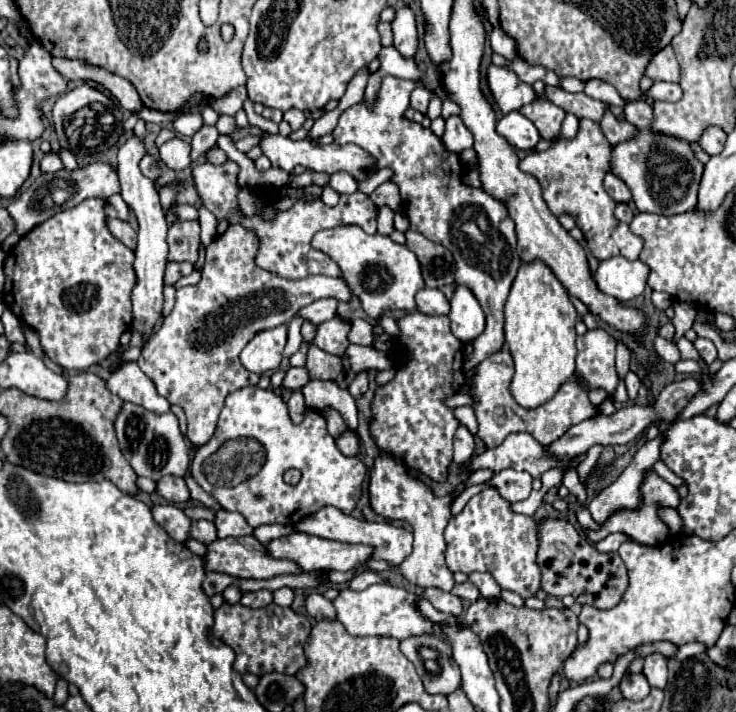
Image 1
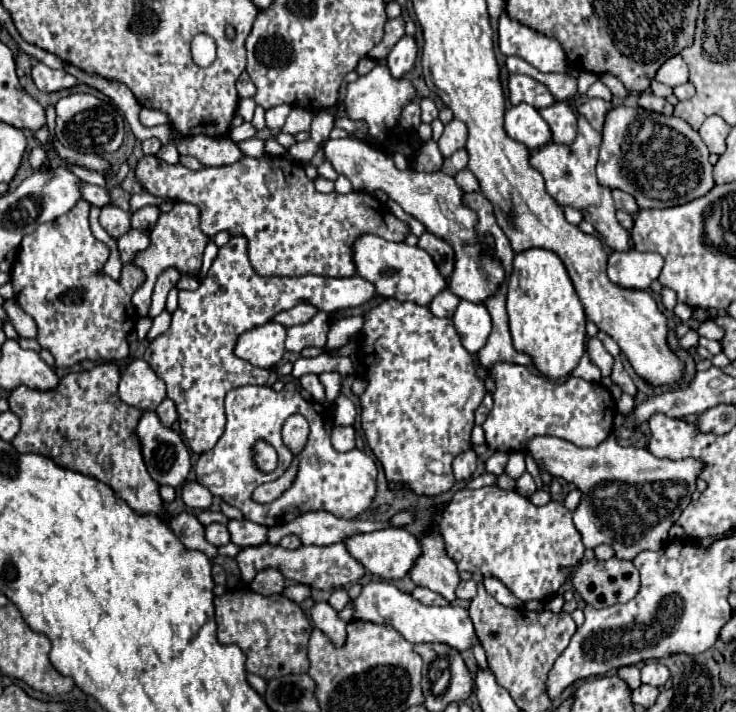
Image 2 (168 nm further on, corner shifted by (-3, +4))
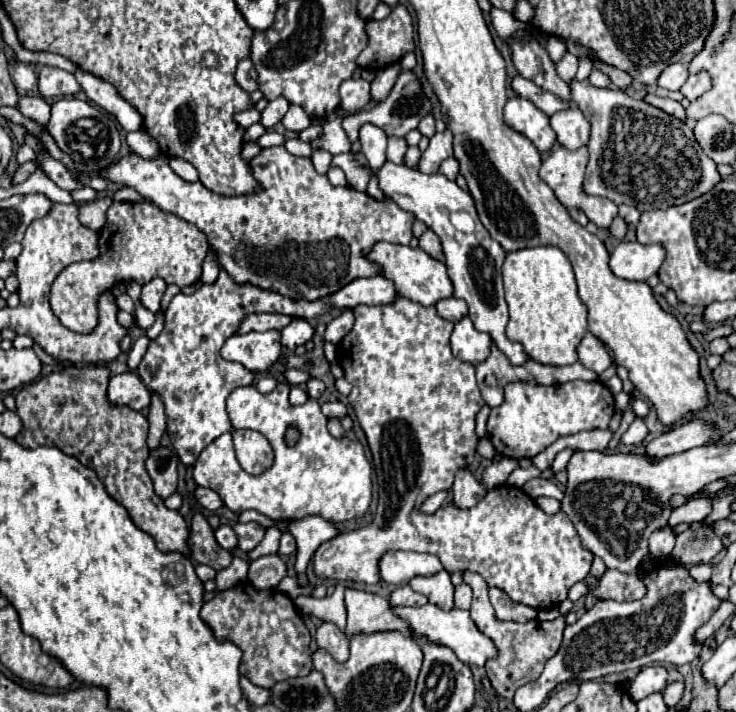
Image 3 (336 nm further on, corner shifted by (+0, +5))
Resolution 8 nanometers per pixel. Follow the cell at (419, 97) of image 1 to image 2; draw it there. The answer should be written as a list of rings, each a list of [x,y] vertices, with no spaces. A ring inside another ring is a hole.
[[[421,99],[419,105],[421,105],[421,111],[423,111],[421,121],[423,121],[423,123],[433,123],[433,121],[437,119],[437,113],[439,113],[437,107],[435,107],[435,103],[433,103],[431,99]]]

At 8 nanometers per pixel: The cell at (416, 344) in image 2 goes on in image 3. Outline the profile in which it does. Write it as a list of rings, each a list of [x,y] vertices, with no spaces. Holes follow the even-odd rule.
[[[398,296],[394,302],[382,306],[356,306],[352,312],[356,322],[338,344],[338,362],[344,368],[344,378],[352,384],[348,400],[372,450],[380,500],[378,512],[370,526],[340,534],[318,546],[312,558],[314,574],[324,580],[376,584],[380,580],[378,560],[384,552],[414,550],[438,556],[448,572],[478,572],[484,576],[488,586],[504,590],[514,602],[532,606],[536,610],[558,606],[562,600],[566,600],[568,590],[588,576],[594,558],[592,552],[582,548],[572,520],[562,510],[550,516],[540,510],[524,490],[514,486],[498,486],[486,492],[486,496],[468,510],[454,506],[454,502],[442,506],[430,516],[418,510],[430,494],[452,488],[454,472],[472,462],[478,442],[474,418],[484,406],[484,400],[480,398],[480,390],[476,386],[474,366],[470,362],[460,362],[450,352],[450,334],[454,324],[436,316],[434,306],[422,306],[404,296]]]

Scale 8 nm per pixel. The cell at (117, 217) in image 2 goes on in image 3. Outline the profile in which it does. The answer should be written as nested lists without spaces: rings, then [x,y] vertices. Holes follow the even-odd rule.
[[[98,196],[92,202],[80,204],[80,222],[86,228],[100,232],[104,228],[104,222],[108,222],[106,212],[110,206],[112,206],[112,198],[108,198],[108,196]]]

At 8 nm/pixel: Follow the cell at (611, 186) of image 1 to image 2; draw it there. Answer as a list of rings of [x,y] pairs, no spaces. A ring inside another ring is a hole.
[[[613,191],[613,199],[615,199],[615,207],[621,211],[627,211],[629,215],[635,215],[639,211],[635,199],[623,191]]]

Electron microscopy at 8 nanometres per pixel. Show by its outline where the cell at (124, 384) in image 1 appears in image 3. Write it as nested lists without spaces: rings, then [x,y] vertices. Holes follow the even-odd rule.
[[[124,372],[110,378],[108,400],[112,404],[126,404],[132,410],[142,410],[150,406],[152,392],[144,386],[136,372]]]

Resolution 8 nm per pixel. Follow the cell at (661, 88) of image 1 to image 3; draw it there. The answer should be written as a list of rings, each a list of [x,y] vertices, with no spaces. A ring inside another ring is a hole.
[[[698,72],[694,76],[690,76],[686,80],[686,84],[680,88],[680,92],[688,98],[688,100],[696,100],[698,96],[702,96],[706,90],[710,88],[710,76],[706,72]]]

